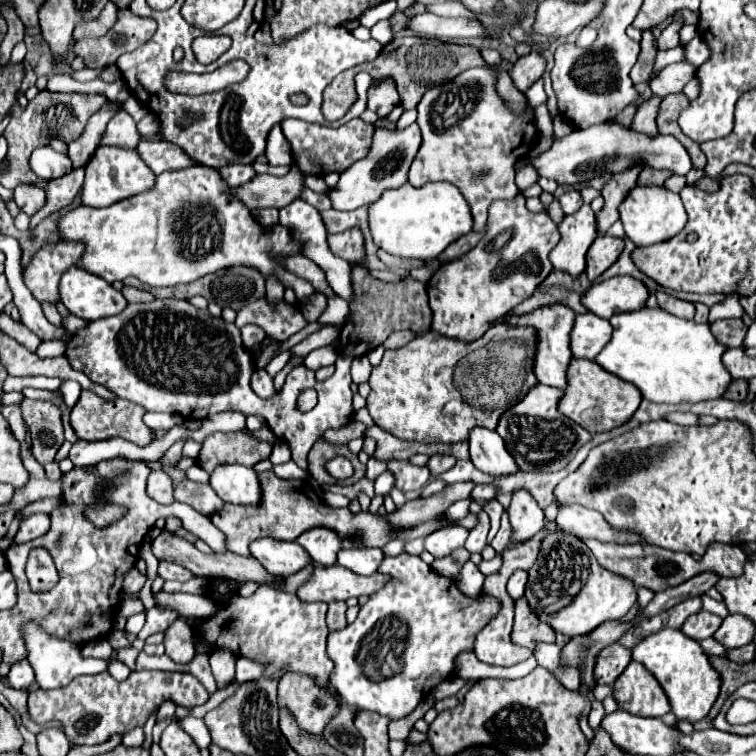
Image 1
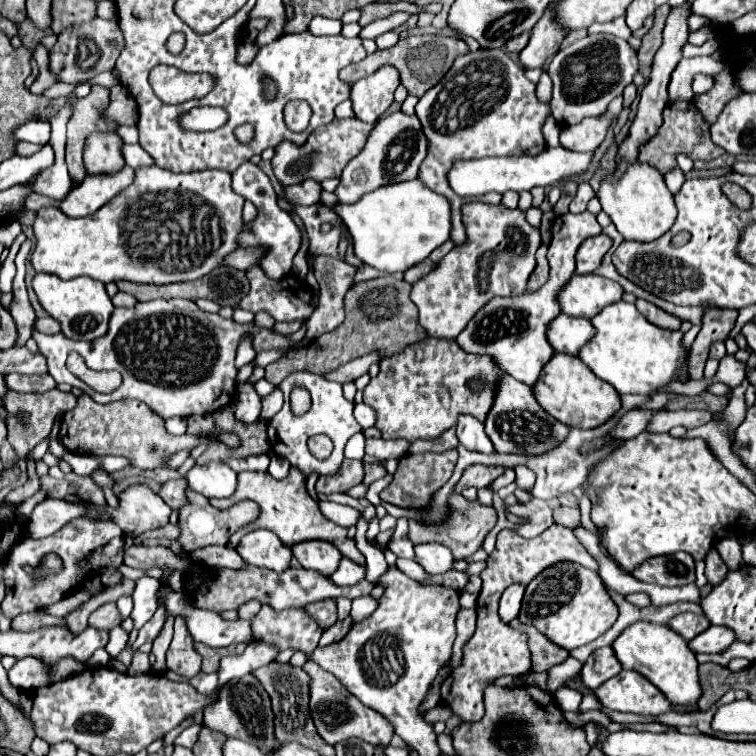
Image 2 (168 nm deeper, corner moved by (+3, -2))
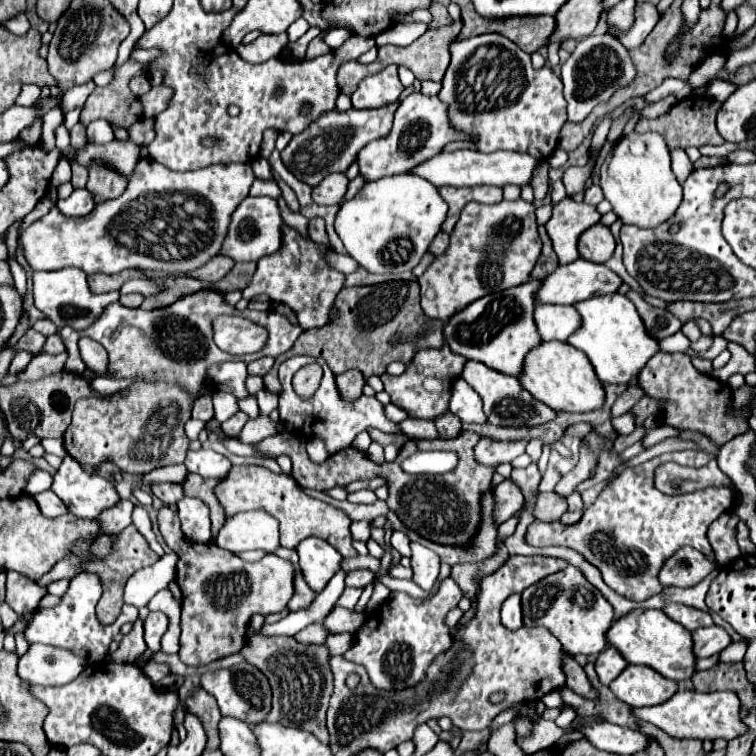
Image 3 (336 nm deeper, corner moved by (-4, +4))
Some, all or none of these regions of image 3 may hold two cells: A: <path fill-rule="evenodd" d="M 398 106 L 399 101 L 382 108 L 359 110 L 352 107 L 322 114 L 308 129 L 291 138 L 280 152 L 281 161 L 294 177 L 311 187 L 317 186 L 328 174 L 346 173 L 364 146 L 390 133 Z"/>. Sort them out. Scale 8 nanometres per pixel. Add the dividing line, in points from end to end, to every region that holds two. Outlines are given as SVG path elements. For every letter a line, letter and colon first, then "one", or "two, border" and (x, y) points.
A: one

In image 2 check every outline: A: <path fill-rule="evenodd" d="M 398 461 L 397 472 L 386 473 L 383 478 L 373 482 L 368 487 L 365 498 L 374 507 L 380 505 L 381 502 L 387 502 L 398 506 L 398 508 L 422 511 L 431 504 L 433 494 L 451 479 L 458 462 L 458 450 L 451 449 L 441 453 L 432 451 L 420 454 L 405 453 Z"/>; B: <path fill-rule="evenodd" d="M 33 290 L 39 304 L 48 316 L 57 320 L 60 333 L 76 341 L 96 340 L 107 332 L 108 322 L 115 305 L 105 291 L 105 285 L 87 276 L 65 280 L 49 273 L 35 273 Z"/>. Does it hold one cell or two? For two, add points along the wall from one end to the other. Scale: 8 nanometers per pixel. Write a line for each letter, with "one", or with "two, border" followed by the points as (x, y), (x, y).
A: two, border (392, 474), (392, 478), (379, 495), (381, 501)
B: one

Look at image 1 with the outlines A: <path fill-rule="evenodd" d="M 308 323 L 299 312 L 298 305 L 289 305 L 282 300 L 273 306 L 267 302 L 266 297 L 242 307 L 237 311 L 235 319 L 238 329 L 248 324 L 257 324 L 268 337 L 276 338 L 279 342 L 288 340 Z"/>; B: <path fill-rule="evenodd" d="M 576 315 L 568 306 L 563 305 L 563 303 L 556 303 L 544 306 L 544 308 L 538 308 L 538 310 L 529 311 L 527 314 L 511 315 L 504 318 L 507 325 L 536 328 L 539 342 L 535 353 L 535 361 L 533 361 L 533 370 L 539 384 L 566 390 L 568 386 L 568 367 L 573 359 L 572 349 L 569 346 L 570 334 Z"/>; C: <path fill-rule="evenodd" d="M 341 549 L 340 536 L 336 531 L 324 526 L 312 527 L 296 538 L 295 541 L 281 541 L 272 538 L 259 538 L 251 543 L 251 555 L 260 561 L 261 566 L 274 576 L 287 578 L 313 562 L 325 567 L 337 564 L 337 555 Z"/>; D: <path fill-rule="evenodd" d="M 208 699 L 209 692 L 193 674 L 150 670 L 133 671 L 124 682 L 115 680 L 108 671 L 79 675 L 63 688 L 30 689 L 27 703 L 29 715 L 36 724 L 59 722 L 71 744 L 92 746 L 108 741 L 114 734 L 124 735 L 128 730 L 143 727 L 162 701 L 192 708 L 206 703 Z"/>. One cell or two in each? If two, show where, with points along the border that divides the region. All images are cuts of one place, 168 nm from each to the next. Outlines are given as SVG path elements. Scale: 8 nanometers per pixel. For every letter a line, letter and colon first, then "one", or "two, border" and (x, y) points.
A: one
B: one
C: two, border (294, 541), (297, 541), (303, 547), (313, 561)
D: one

